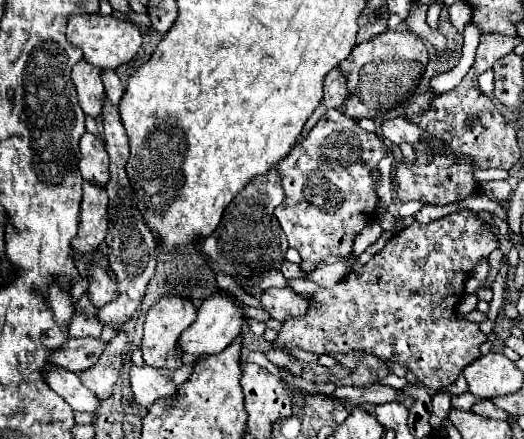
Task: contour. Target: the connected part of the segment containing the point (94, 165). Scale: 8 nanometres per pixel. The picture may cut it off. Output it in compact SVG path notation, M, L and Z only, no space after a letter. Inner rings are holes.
M84 133L80 139L80 153L82 153L82 161L80 161L82 177L92 183L106 185L110 179L110 173L108 173L110 157L106 153L104 139L92 133Z

